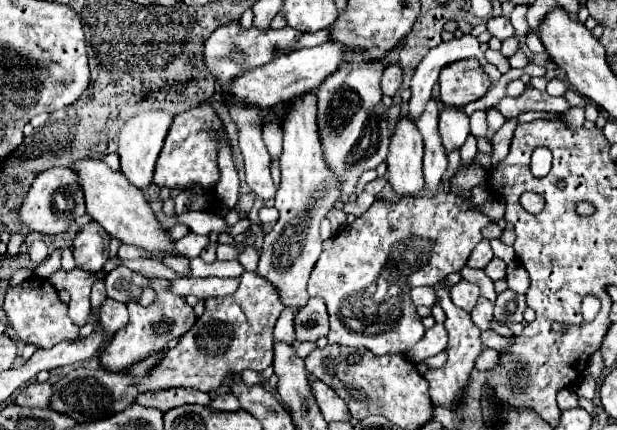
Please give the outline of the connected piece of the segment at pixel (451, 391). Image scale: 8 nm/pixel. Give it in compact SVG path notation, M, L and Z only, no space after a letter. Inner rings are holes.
M439 282L435 286L437 294L439 294L439 306L445 310L447 314L447 320L445 320L445 328L447 328L447 334L449 334L449 344L447 344L447 362L443 368L435 368L431 372L425 374L425 380L429 382L429 394L431 394L431 400L433 404L441 404L443 408L449 408L449 404L455 404L457 402L457 396L461 396L463 388L467 386L469 382L469 374L471 370L475 368L475 360L477 356L481 354L483 350L483 344L481 344L481 330L473 324L471 316L467 312L463 312L461 308L457 308L451 298L449 298L449 286L445 286L443 282Z

